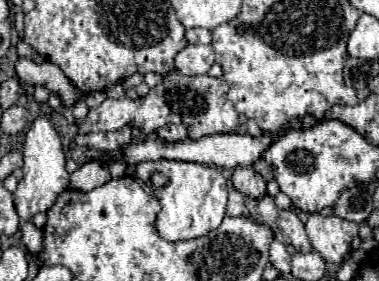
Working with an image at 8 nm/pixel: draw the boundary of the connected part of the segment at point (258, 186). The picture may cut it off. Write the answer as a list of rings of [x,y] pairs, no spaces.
[[[252,166],[248,168],[236,168],[232,172],[232,184],[238,192],[250,198],[262,198],[266,196],[266,182],[258,172],[254,172]]]

